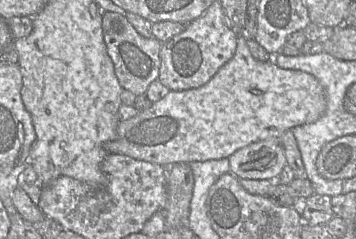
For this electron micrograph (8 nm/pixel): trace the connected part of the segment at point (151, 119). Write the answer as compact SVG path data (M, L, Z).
M240 31L234 56L199 88L170 91L149 109L117 126L116 138L103 145L107 154L123 154L161 166L194 161L228 158L235 151L269 138L280 138L287 130L317 121L326 111L326 92L311 74L278 67L274 60L256 60L247 46L247 36Z

